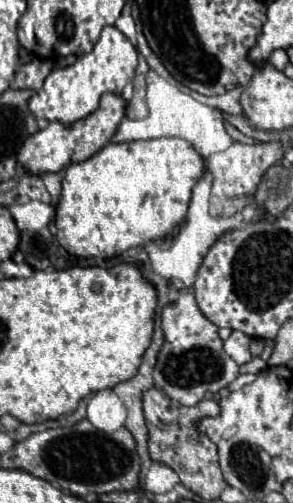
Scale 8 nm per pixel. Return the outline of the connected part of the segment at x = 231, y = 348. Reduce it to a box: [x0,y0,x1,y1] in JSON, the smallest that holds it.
[223,330,251,364]

